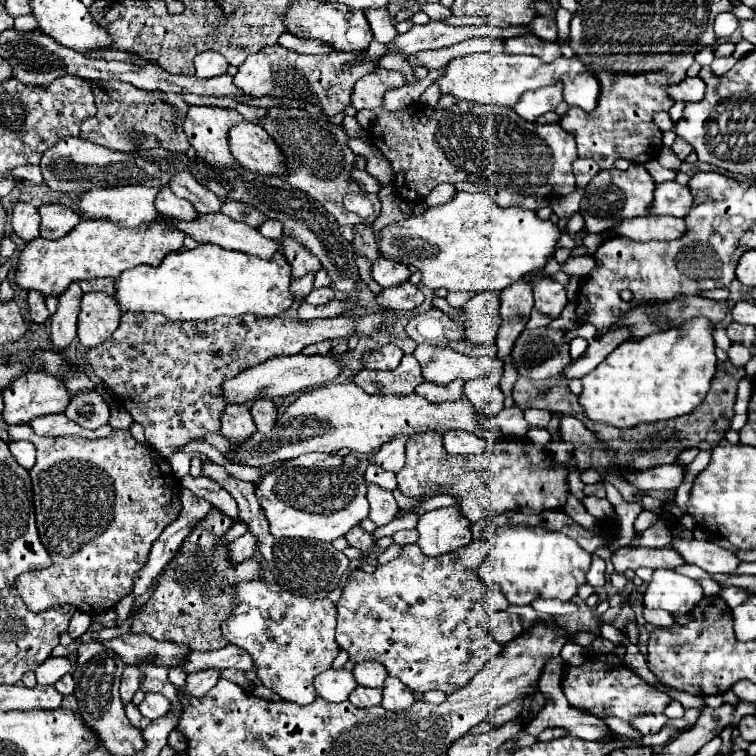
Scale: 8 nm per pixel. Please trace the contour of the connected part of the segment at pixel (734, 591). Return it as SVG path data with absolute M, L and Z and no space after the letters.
M725 588L725 590L721 590L721 598L723 598L731 608L737 606L737 604L742 604L747 600L747 596L751 596L751 594L747 594L747 592L739 590L739 588Z

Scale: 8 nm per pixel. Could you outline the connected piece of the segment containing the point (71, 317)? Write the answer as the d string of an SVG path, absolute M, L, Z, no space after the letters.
M71 284L61 296L59 296L59 308L51 316L51 344L55 352L63 352L69 348L69 344L77 336L77 316L81 310L81 298L83 290L79 284Z

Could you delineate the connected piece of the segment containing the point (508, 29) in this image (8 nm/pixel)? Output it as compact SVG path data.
M429 22L425 26L413 26L409 32L399 34L395 44L389 46L389 52L399 50L403 56L417 54L421 50L439 50L453 46L457 42L475 38L475 36L489 36L489 38L513 38L531 34L531 28L521 26L495 26L495 24L483 24L483 26L449 26L445 22Z

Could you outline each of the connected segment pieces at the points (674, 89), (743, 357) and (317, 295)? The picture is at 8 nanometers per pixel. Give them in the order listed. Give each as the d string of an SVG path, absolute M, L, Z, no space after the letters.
M699 76L685 78L683 82L671 86L669 90L671 90L669 96L675 102L699 102L699 100L703 100L703 94L705 94L705 86L703 86L703 80Z
M731 342L731 348L727 350L727 354L729 354L729 360L737 366L743 366L751 360L751 350L747 350L741 342Z
M327 286L327 288L313 288L305 300L307 300L309 304L319 306L319 304L327 304L327 302L331 302L333 298L335 298L335 292L333 292L333 288Z

